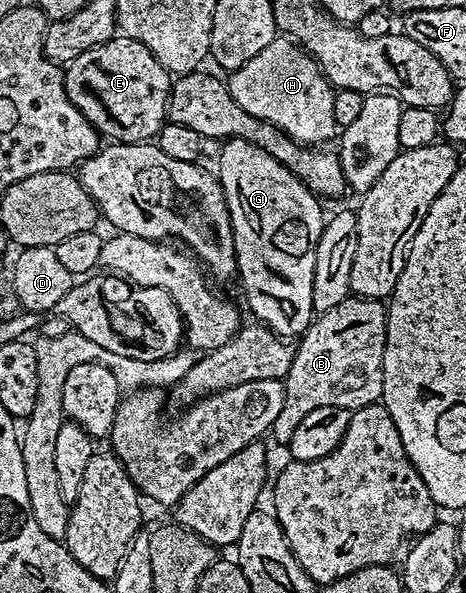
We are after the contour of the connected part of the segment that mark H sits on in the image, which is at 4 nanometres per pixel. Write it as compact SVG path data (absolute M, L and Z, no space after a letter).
M274 38L271 40L263 50L256 53L254 58L246 62L246 66L235 69L227 77L226 83L232 92L232 97L238 102L238 106L242 106L242 110L254 114L254 118L262 118L270 122L301 145L320 146L325 143L323 140L337 135L338 127L334 118L335 91L324 76L323 69L316 64L309 53L293 43L291 39Z

